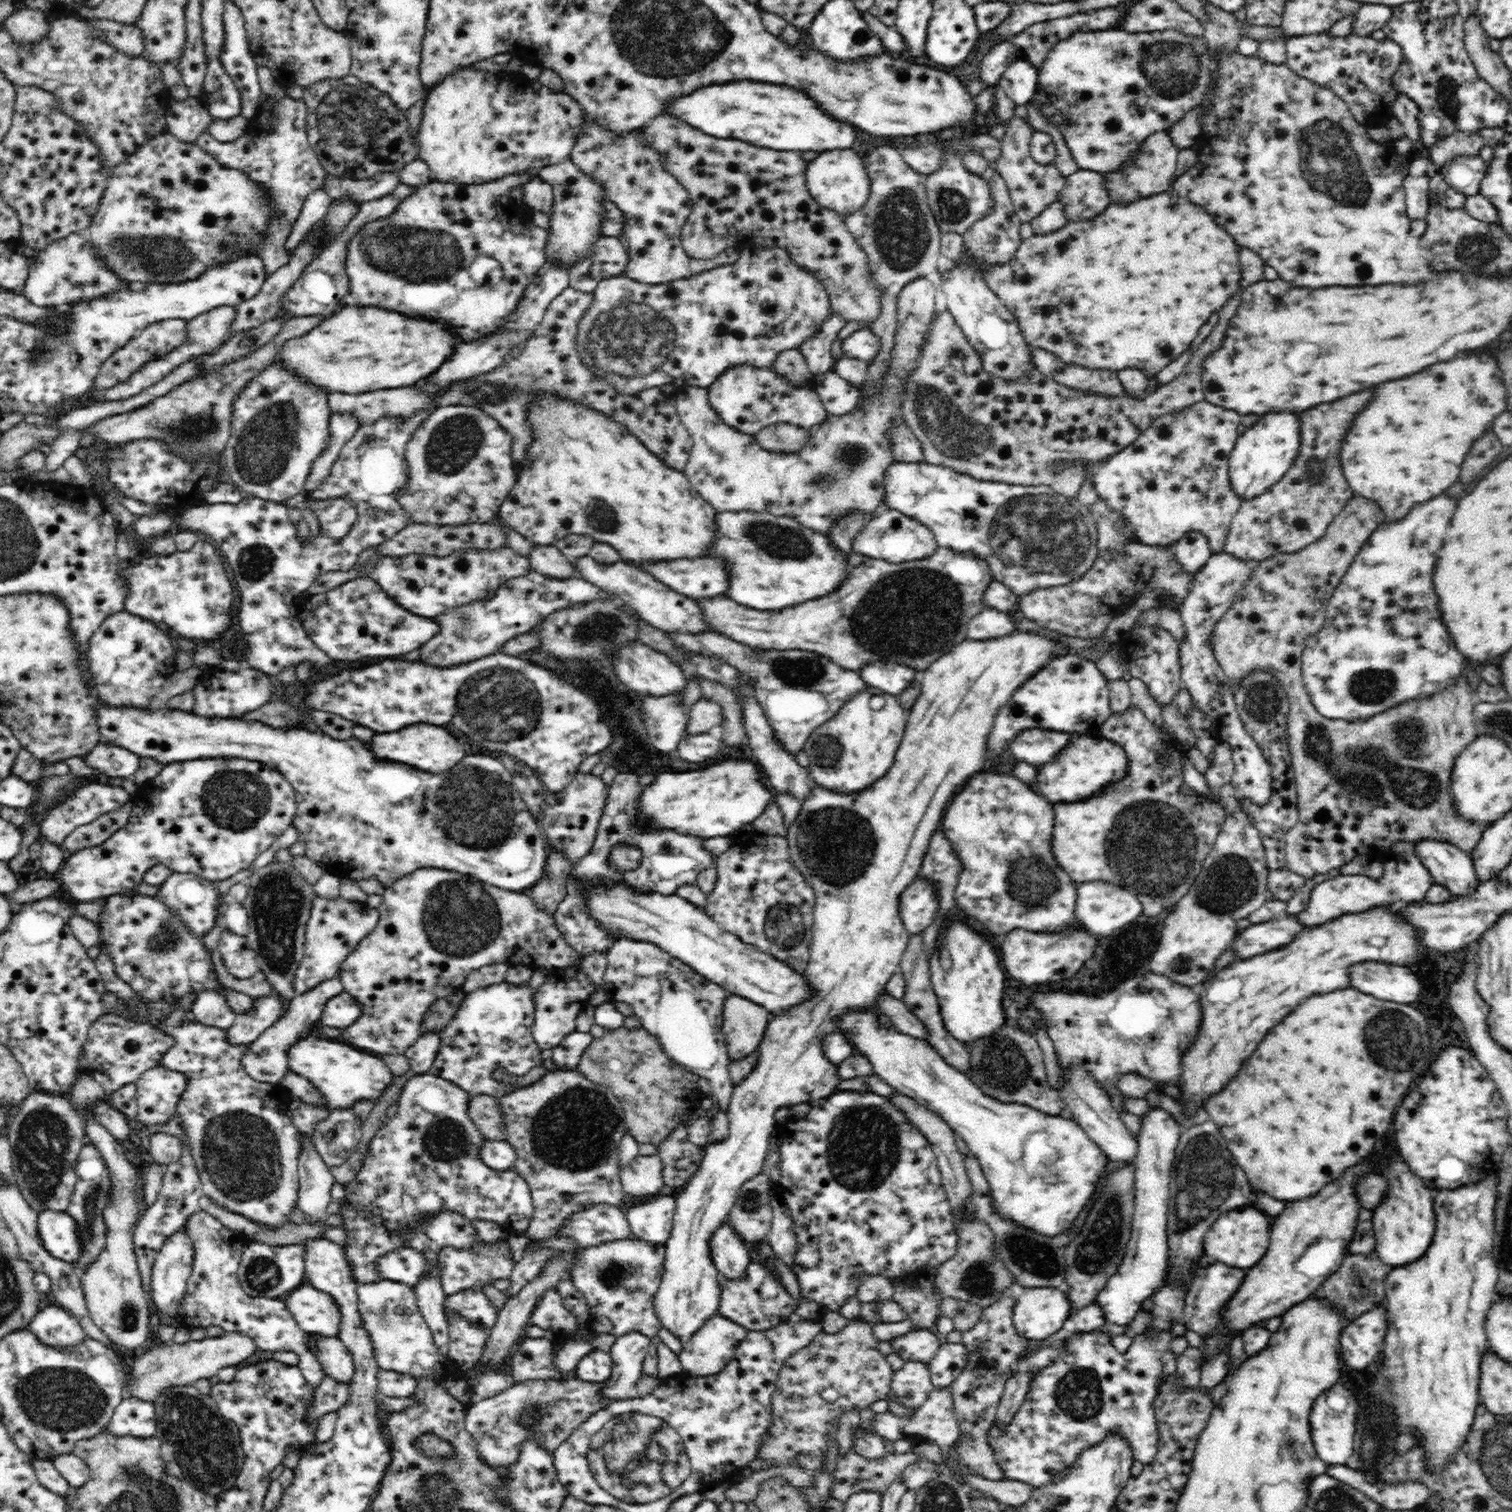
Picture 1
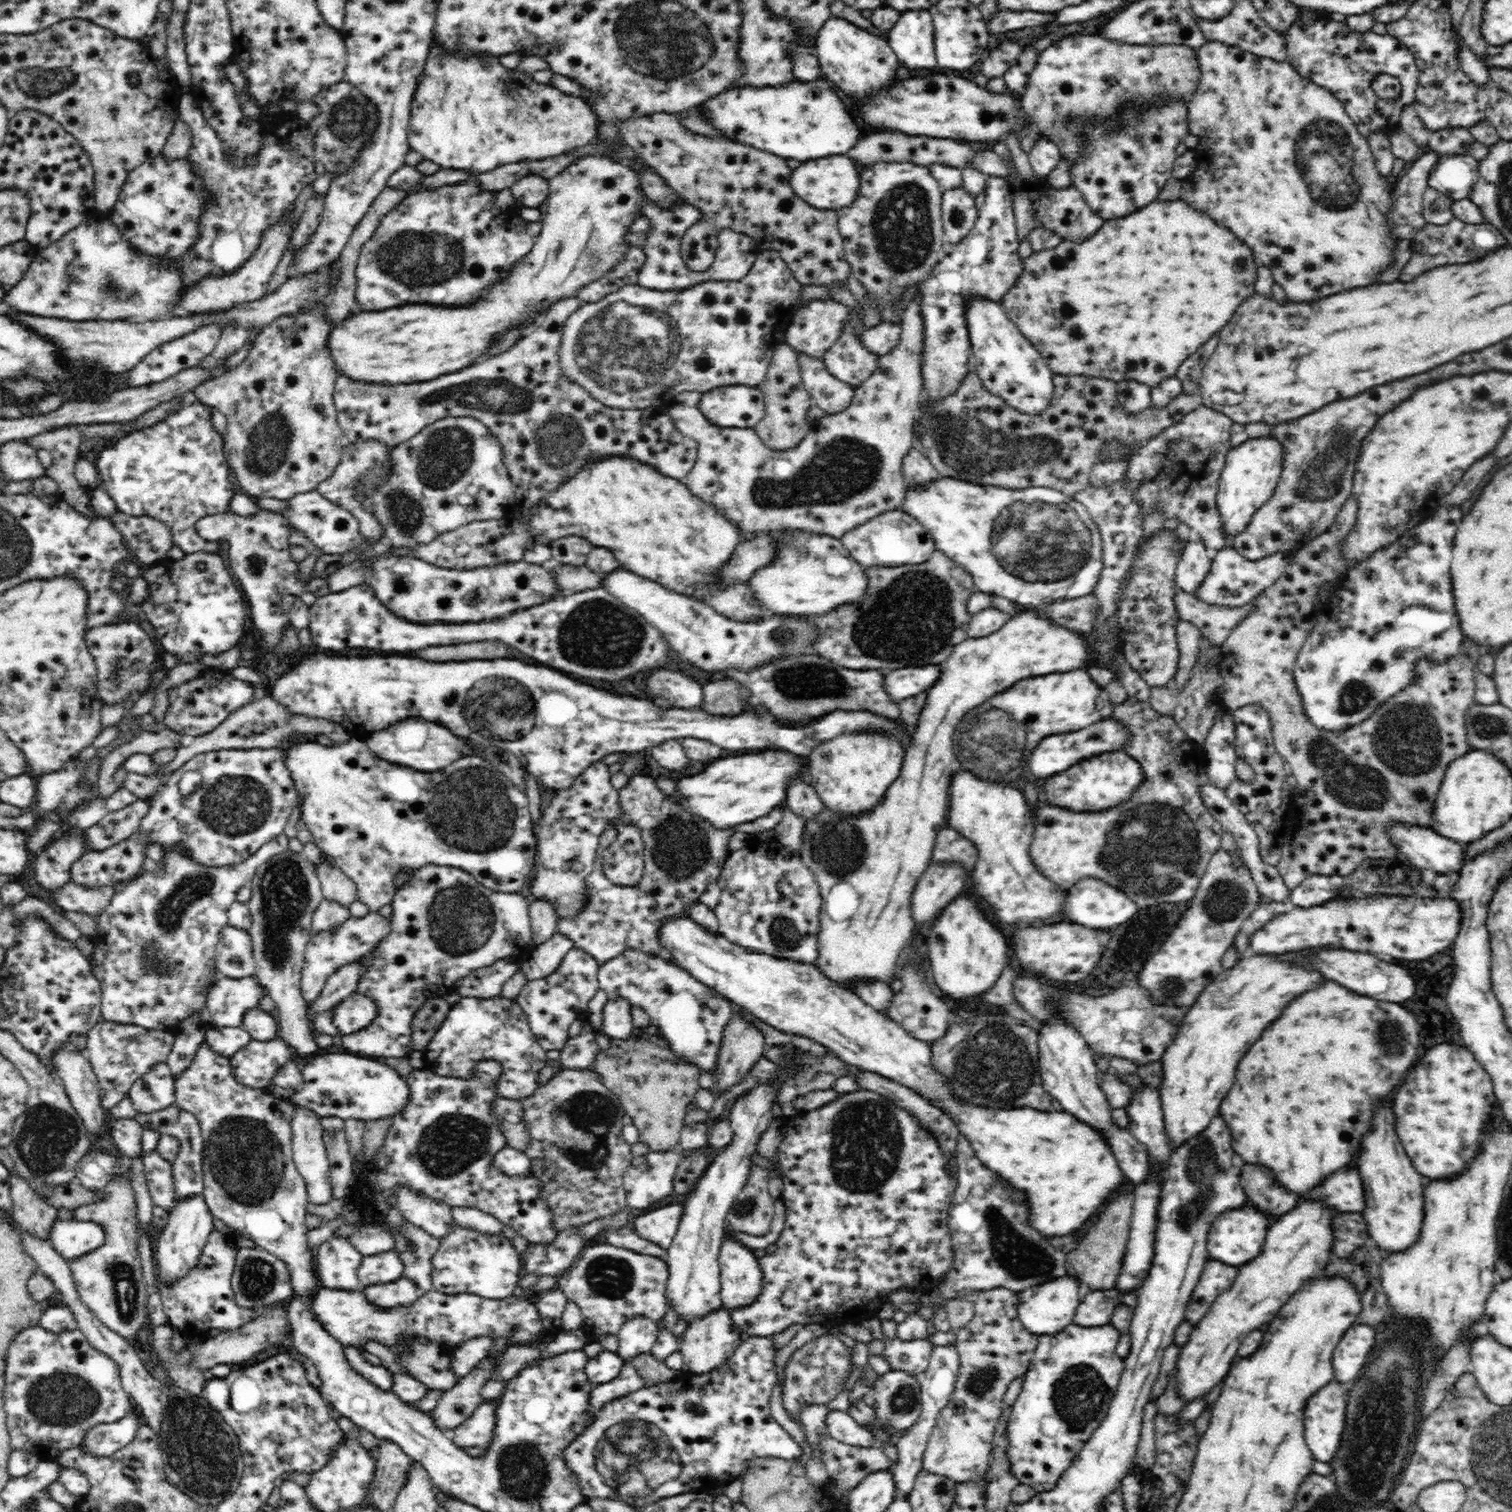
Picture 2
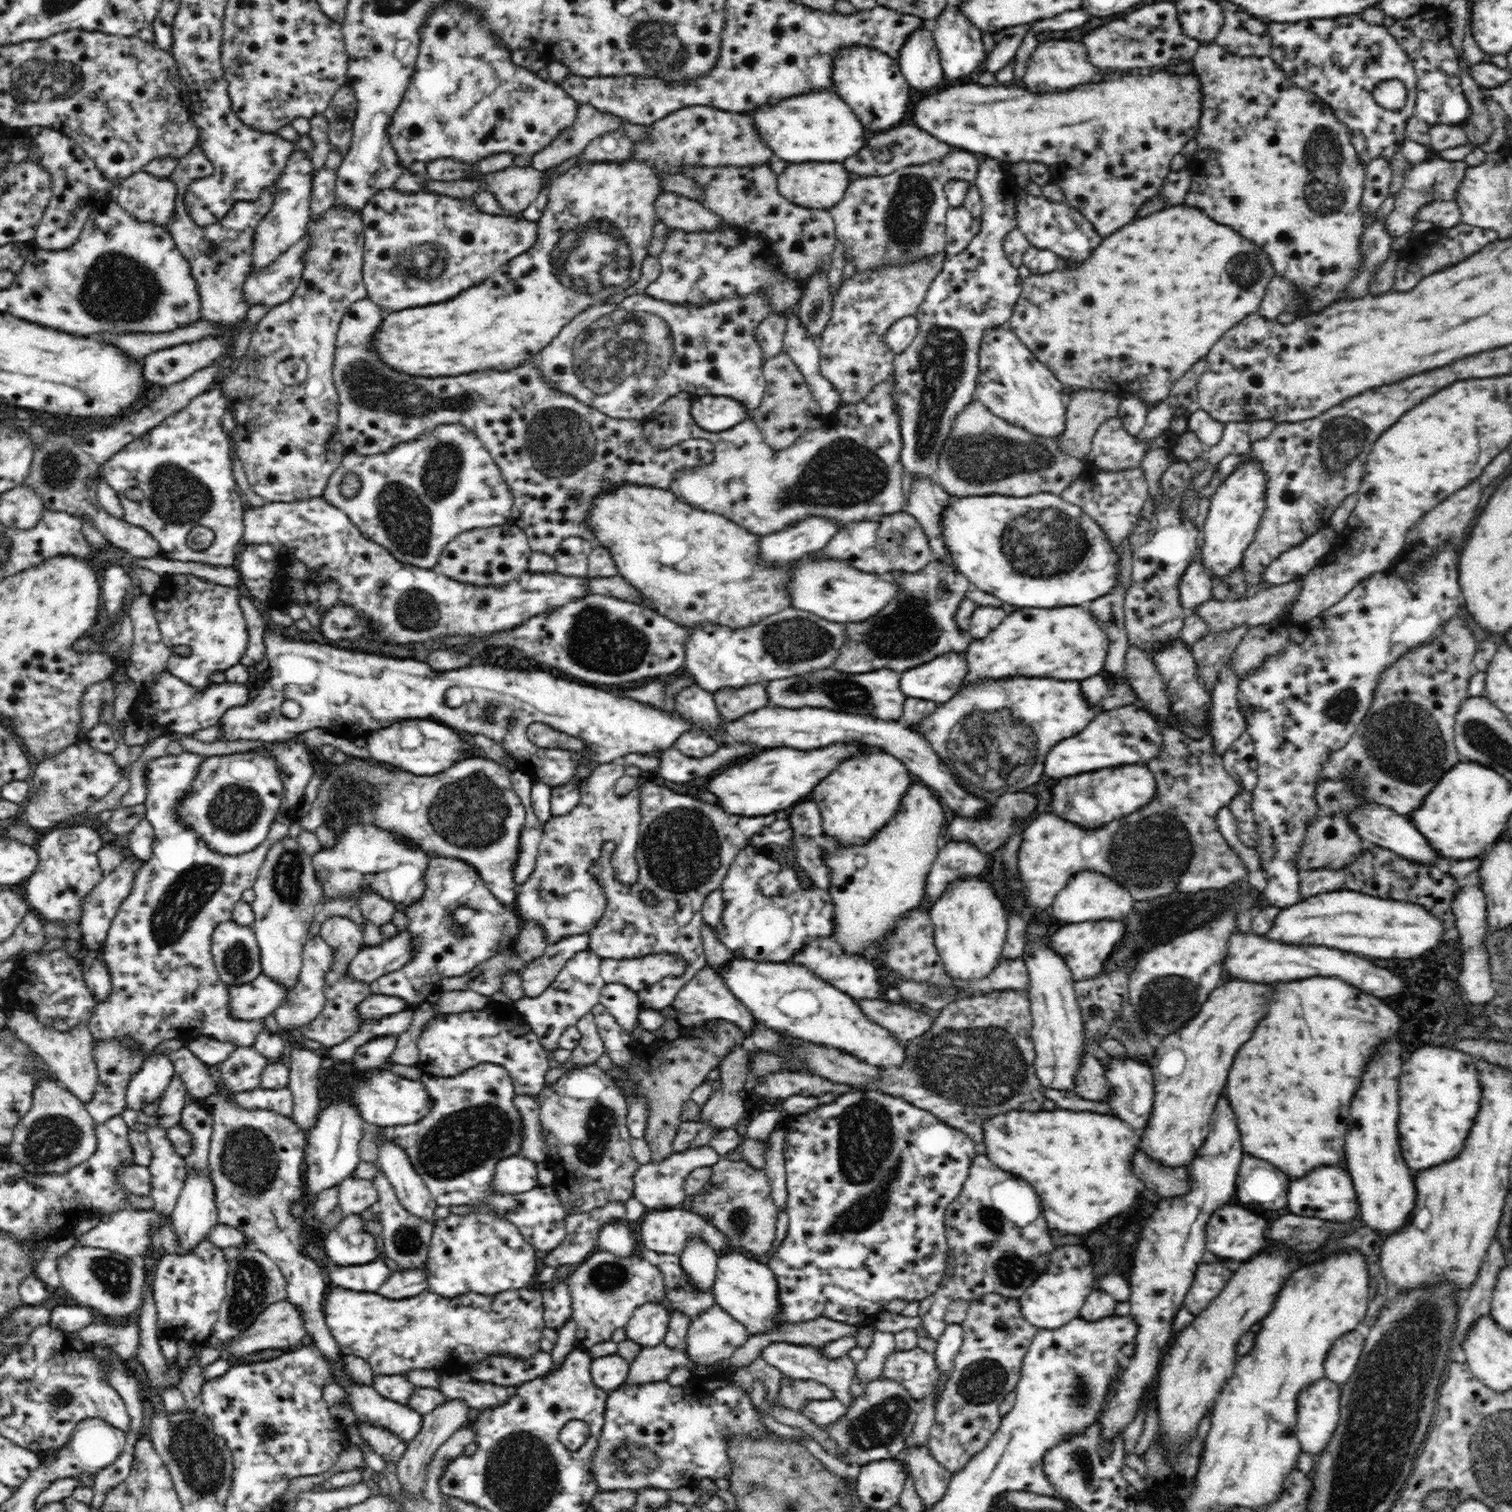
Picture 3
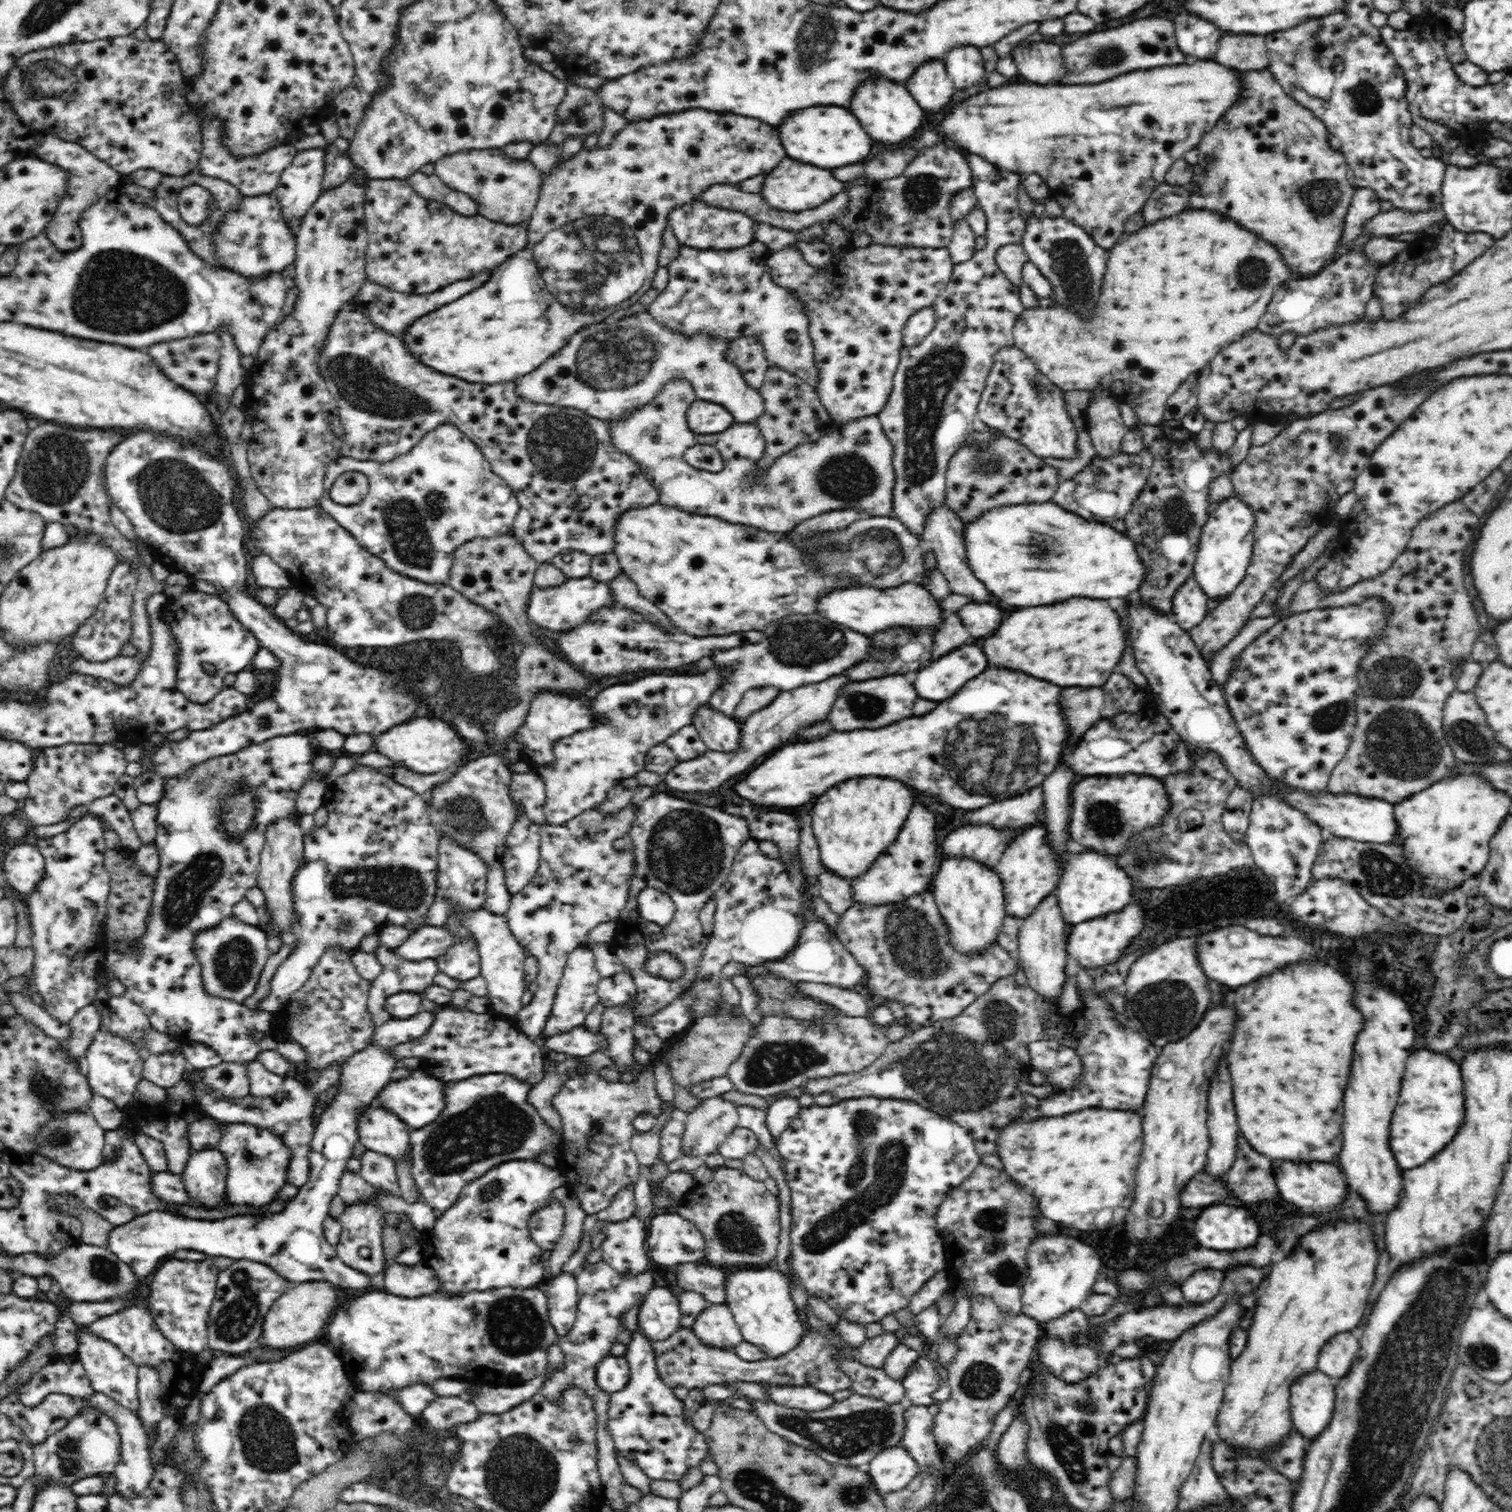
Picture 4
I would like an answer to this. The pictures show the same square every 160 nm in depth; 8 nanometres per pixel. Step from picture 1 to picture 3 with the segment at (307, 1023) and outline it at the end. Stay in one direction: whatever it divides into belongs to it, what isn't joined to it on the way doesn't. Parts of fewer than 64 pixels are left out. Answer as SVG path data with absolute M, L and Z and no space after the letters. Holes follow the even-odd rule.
M400 932L382 944L365 947L352 959L348 974L360 982L374 982L380 976L406 966L415 954L412 938ZM237 1048L217 1065L221 1073L221 1082L234 1093L258 1088L260 1074L268 1059L263 1058L254 1048Z

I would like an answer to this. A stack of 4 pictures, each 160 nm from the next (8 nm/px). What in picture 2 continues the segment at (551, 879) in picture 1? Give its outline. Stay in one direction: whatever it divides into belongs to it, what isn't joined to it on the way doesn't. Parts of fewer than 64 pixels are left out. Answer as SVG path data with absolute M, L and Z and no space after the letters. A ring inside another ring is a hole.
M544 900L530 901L529 918L533 929L533 942L536 945L544 944L553 934L558 932L558 923L554 906Z

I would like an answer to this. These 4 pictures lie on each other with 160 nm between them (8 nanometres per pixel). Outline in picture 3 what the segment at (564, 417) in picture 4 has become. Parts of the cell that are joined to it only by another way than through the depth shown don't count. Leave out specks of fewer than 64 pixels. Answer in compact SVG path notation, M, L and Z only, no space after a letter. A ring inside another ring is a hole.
M364 299L350 306L339 326L332 378L339 396L338 431L342 444L349 451L362 456L384 454L396 445L413 441L438 426L461 423L481 439L501 470L513 494L510 522L524 531L532 552L552 556L560 543L571 536L600 547L600 541L588 522L593 500L597 496L613 493L626 483L668 488L676 470L692 470L714 462L715 444L706 439L691 439L665 451L656 451L646 439L642 439L642 420L609 418L554 388L540 370L539 356L532 356L526 363L509 371L472 372L450 378L410 378L406 374L398 374L396 369L382 366L382 362L374 358L371 346L366 346L366 338L370 338L374 330L379 330L378 322L383 322L382 318L386 317L374 302Z

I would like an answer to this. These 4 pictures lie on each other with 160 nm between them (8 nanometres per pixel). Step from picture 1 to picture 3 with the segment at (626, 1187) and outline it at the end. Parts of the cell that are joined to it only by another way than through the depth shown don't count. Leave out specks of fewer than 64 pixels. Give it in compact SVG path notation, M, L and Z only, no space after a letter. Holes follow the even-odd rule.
M709 1144L692 1149L686 1149L683 1153L672 1153L662 1162L647 1162L640 1165L634 1175L633 1196L636 1197L647 1208L676 1208L679 1207L688 1196L684 1185L686 1177L697 1168L711 1167L722 1157Z

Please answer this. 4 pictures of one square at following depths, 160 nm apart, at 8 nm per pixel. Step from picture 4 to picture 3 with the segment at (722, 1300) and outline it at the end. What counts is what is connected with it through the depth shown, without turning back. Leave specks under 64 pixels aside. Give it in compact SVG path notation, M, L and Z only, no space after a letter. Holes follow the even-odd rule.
M652 1250L644 1252L644 1259L656 1266L665 1281L665 1301L673 1311L684 1311L690 1318L696 1318L704 1311L710 1310L717 1302L714 1290L710 1292L695 1292L688 1283L679 1263L679 1256L657 1254Z

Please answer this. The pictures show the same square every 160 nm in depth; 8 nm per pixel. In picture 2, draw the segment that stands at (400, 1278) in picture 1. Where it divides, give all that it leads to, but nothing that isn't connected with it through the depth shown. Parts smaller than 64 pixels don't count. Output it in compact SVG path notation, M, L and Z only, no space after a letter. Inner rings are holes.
M396 1251L366 1256L357 1270L361 1288L380 1286L403 1278L403 1263Z

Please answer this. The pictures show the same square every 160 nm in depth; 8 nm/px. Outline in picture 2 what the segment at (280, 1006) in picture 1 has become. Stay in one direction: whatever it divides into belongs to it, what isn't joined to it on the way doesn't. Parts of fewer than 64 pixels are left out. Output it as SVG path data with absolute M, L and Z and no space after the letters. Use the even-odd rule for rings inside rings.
M207 1027L204 1042L216 1054L230 1058L251 1041L250 1033L240 1027Z

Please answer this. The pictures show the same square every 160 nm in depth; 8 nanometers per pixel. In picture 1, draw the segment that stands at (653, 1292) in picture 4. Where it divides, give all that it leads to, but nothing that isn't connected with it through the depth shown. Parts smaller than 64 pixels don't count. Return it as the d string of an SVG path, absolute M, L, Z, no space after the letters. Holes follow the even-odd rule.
M635 1332L616 1337L609 1352L612 1372L604 1383L604 1390L600 1392L604 1401L624 1401L634 1395L647 1350L654 1340Z

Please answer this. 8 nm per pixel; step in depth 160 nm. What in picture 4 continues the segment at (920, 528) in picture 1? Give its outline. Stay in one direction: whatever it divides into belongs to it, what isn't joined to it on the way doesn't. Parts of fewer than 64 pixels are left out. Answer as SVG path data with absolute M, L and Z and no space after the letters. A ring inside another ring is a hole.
M653 503L647 507L634 508L624 511L619 516L615 525L615 555L618 557L622 570L635 583L640 591L649 601L652 601L674 625L683 629L684 633L695 637L715 637L729 635L730 633L741 633L746 631L764 631L774 621L788 618L791 614L812 614L817 612L818 594L822 590L834 590L834 586L854 586L854 582L862 582L862 585L876 588L897 587L902 583L917 582L918 578L925 572L925 554L920 547L920 538L914 535L896 517L868 517L857 520L842 530L827 532L816 532L810 537L793 538L791 533L766 534L762 530L754 530L752 526L734 526L721 518L692 514L663 503Z

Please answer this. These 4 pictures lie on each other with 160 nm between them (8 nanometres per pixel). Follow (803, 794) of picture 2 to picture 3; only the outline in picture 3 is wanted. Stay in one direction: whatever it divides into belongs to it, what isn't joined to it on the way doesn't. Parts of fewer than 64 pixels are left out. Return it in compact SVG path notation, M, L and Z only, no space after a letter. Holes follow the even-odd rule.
M810 799L796 804L789 811L788 820L796 836L813 839L824 834L820 810Z

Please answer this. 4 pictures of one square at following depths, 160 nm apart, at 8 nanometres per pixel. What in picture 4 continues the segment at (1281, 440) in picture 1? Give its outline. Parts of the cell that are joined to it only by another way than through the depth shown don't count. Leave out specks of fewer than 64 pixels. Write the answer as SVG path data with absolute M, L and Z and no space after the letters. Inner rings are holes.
M1242 498L1222 502L1202 527L1192 577L1205 591L1208 600L1220 601L1234 592L1250 567L1254 544L1254 513Z

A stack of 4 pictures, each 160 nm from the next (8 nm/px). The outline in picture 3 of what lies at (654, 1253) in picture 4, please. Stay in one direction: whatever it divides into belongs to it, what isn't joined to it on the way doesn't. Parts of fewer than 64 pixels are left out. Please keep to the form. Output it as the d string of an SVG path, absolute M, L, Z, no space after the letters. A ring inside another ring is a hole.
M680 1207L659 1208L653 1213L648 1213L642 1224L640 1224L640 1238L642 1244L648 1250L657 1252L657 1254L668 1254L670 1256L679 1256L687 1246L687 1240L691 1236L703 1236L704 1241L713 1248L714 1251L721 1252L725 1246L724 1233L718 1231L714 1225L706 1222L706 1219L694 1214L693 1211L687 1211Z

